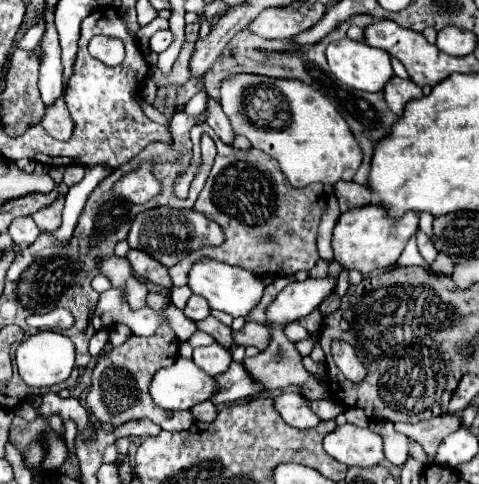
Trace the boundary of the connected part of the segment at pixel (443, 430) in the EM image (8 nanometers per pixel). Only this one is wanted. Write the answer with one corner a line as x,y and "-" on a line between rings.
439,415
439,417
433,417
433,419
427,419
423,423
397,423
395,429
411,439
415,439
423,449
425,453
429,455
429,459
433,461
435,457
435,451
439,447
439,443
453,431
461,429
461,417
459,415

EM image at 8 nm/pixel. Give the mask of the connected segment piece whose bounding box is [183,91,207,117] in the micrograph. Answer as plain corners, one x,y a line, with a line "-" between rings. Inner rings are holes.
201,91
201,93
197,93
197,95
193,95
189,101
187,101
187,105
185,105
185,109
183,111
187,111
187,115
189,117
197,117
199,113
203,113
203,107
205,107
205,99
207,99
207,95

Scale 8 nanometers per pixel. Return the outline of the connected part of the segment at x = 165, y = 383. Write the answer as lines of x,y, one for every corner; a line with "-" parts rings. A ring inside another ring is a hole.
178,359
171,365
171,367
165,367
165,369
159,369
155,375
153,375
153,381
149,385
149,393
151,393
151,399
155,405
159,405
161,409
165,411
175,411
175,409
189,409
201,401
207,401
211,397
211,393
215,391
215,383
213,383
213,377
203,373
199,367
195,367
192,359

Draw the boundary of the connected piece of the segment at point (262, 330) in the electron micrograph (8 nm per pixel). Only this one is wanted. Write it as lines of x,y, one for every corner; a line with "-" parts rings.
247,321
241,331
233,331
233,341
235,341
235,345
243,345
243,347
255,345
259,351
263,351
263,349
267,347
269,337
271,337
269,327
267,327
267,325
253,323
253,321

